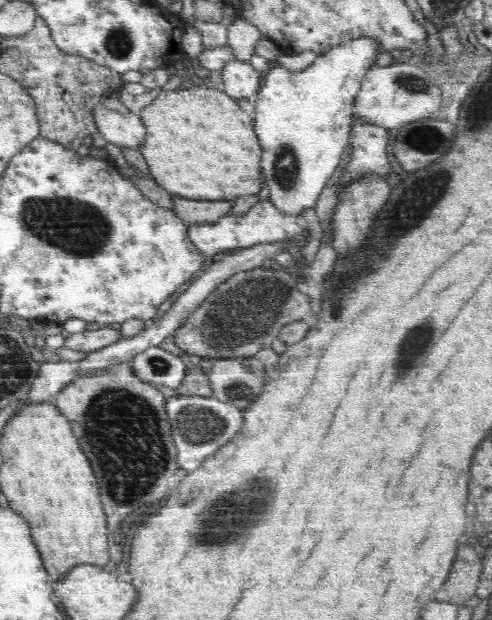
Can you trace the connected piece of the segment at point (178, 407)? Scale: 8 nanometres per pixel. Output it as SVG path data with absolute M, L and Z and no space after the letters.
M175 392L175 395L168 395L166 413L173 433L173 443L178 453L177 465L187 471L195 471L205 457L213 455L223 445L227 445L243 425L243 413L238 407L219 401L214 395L211 397L184 396L177 395Z

